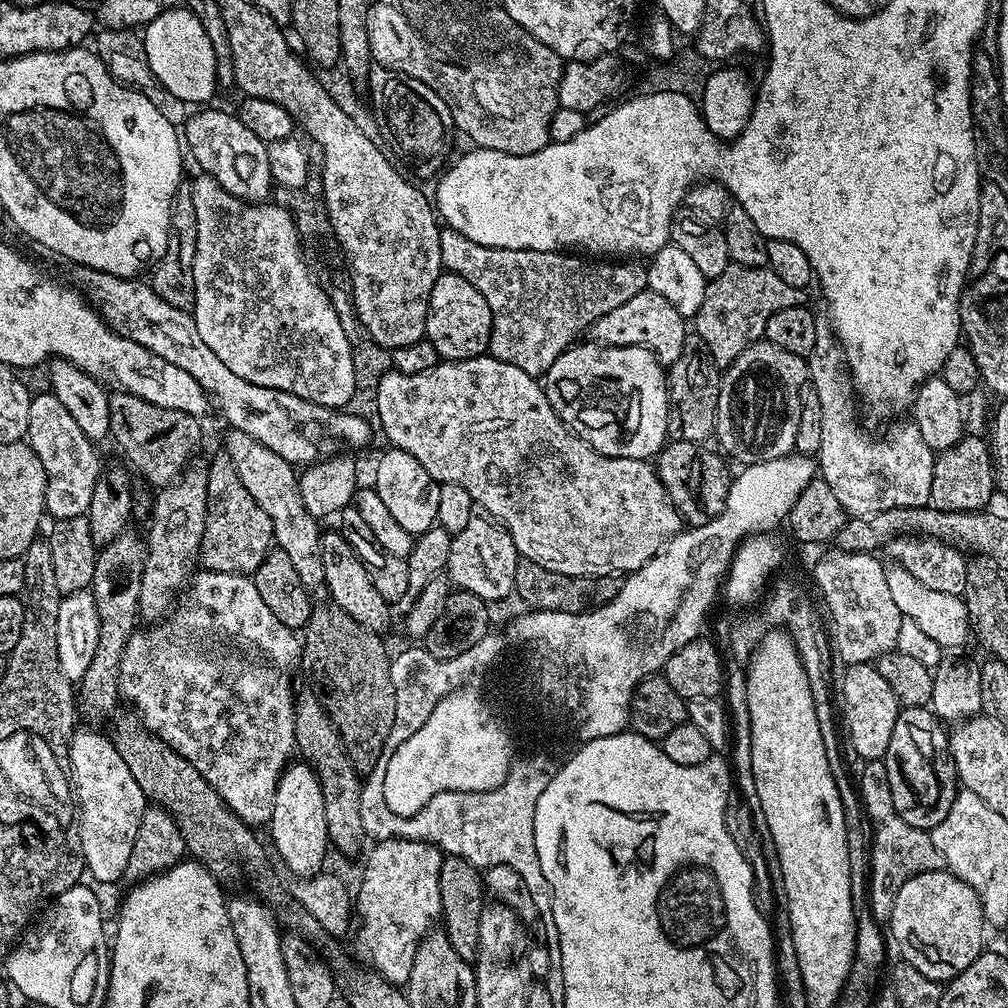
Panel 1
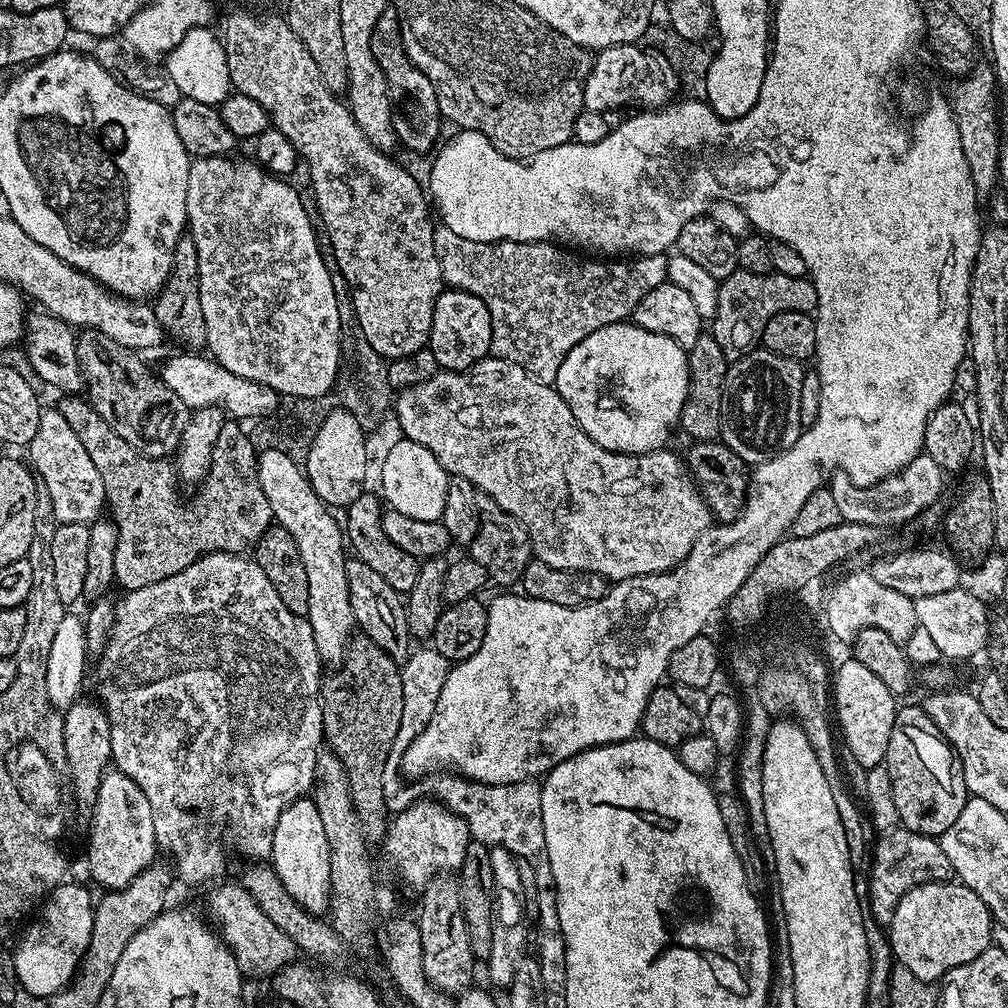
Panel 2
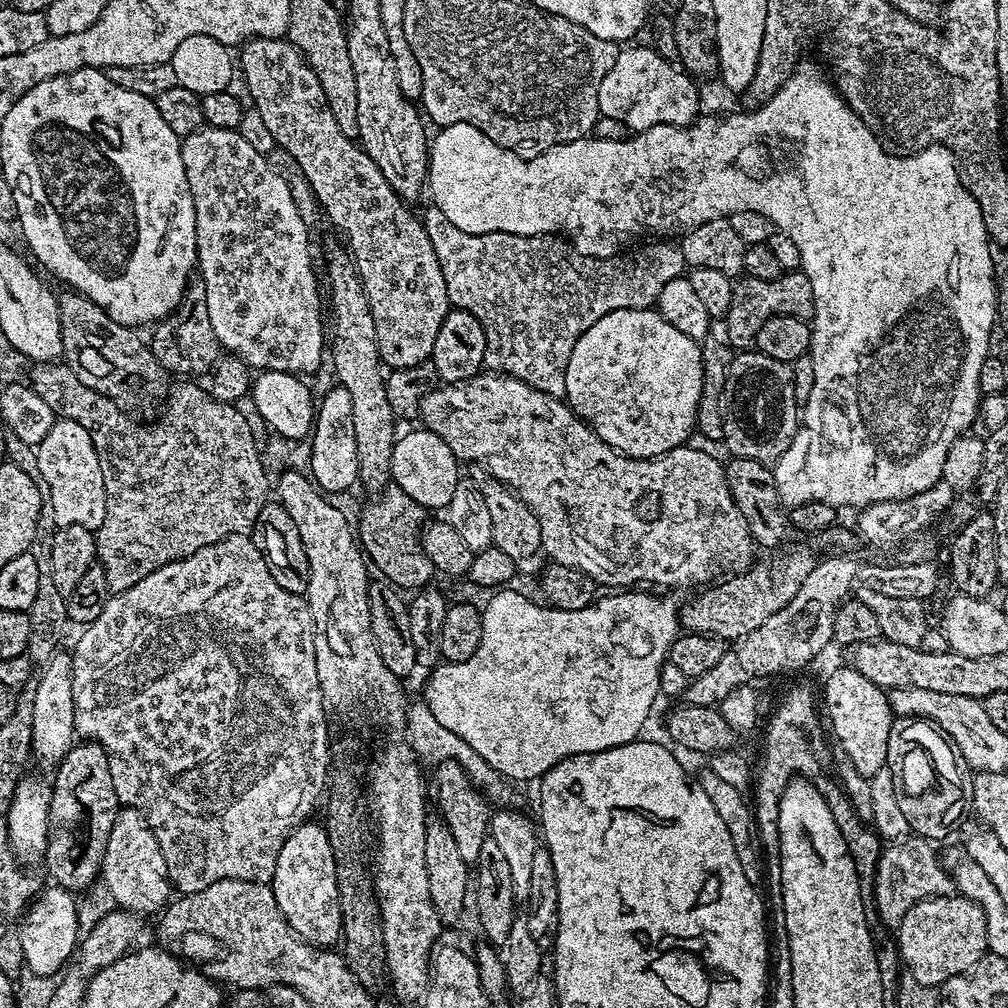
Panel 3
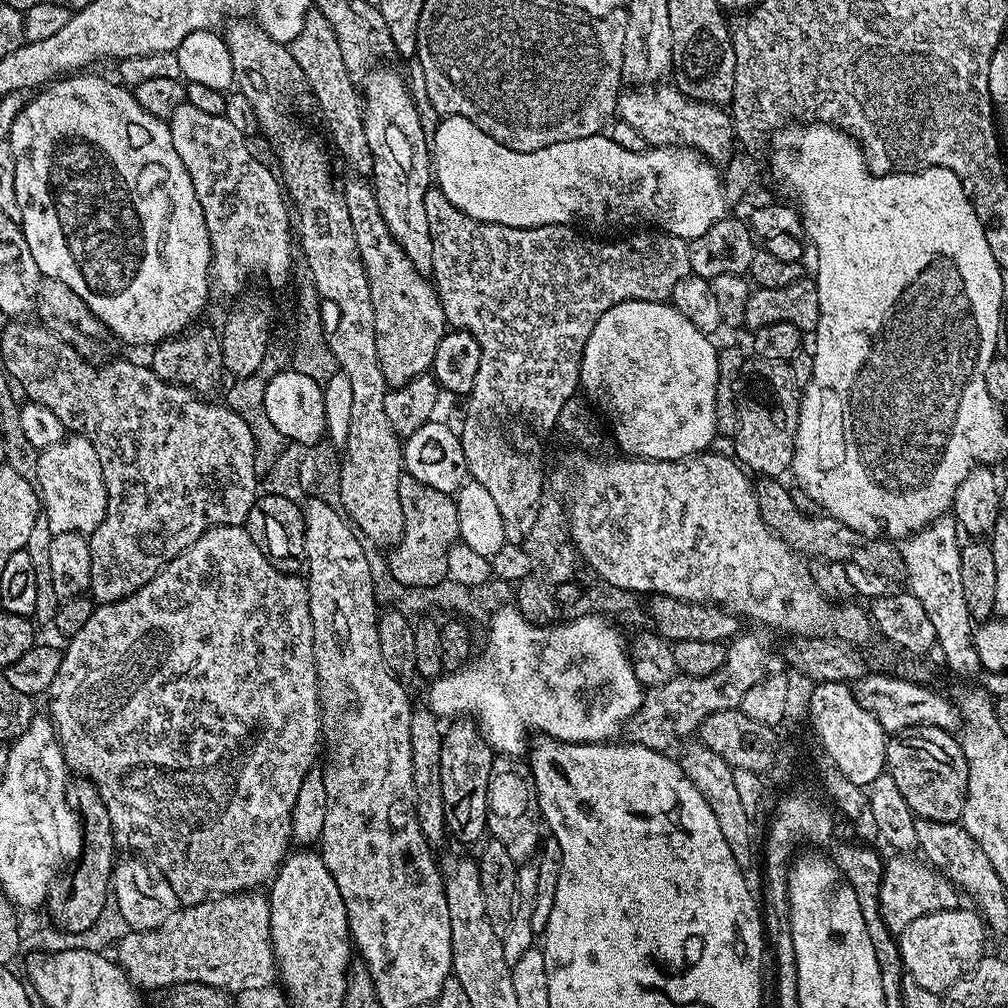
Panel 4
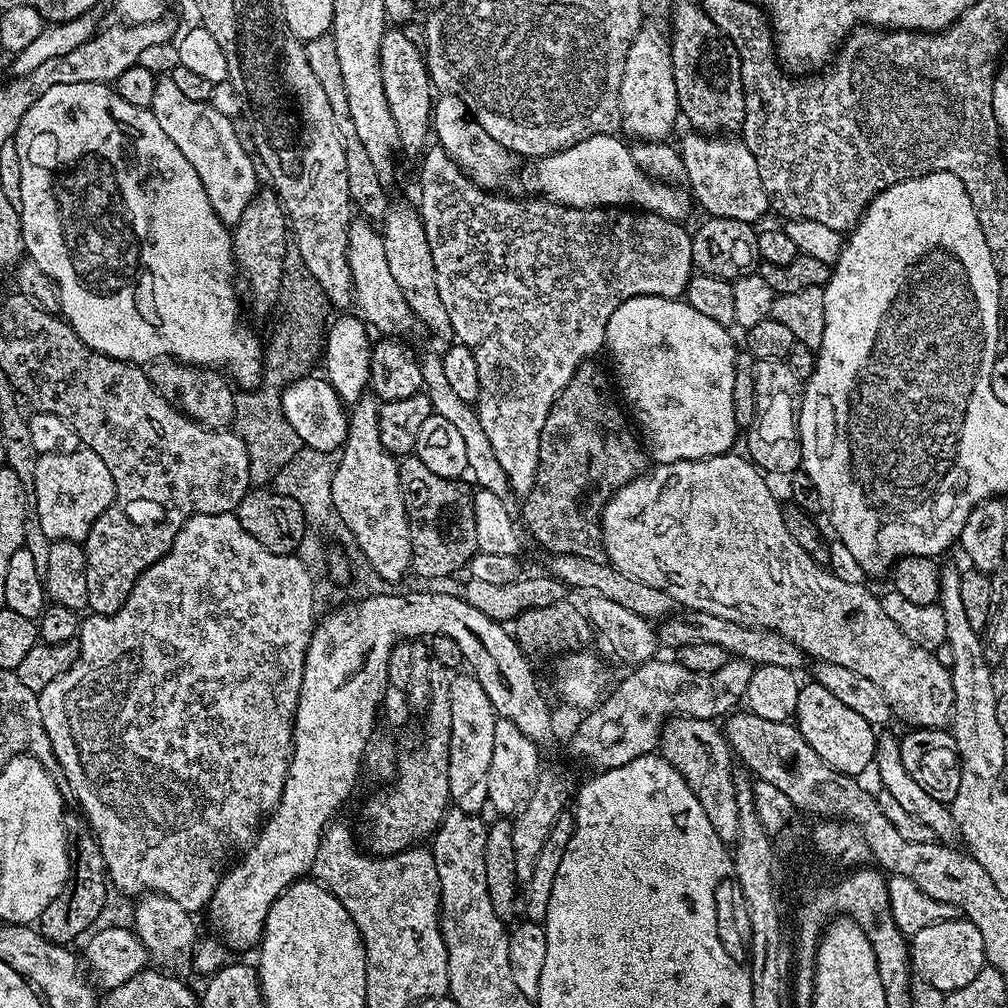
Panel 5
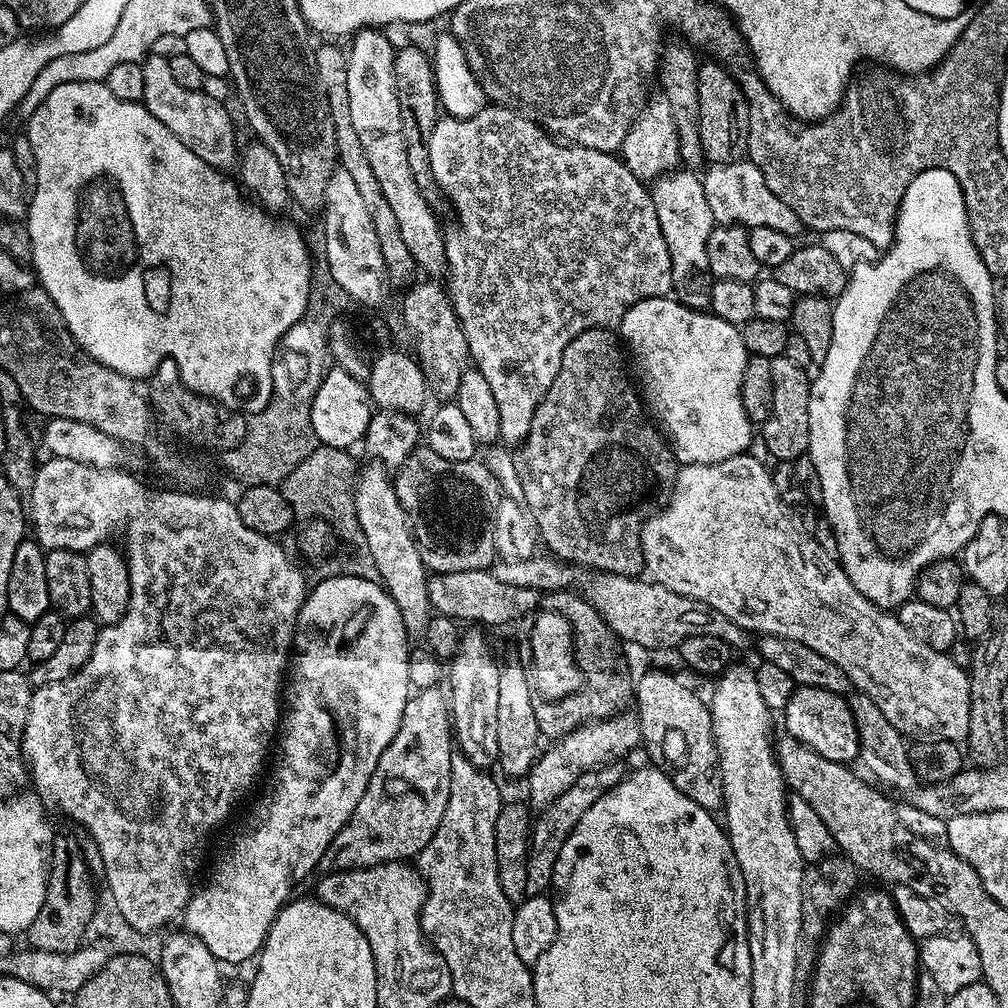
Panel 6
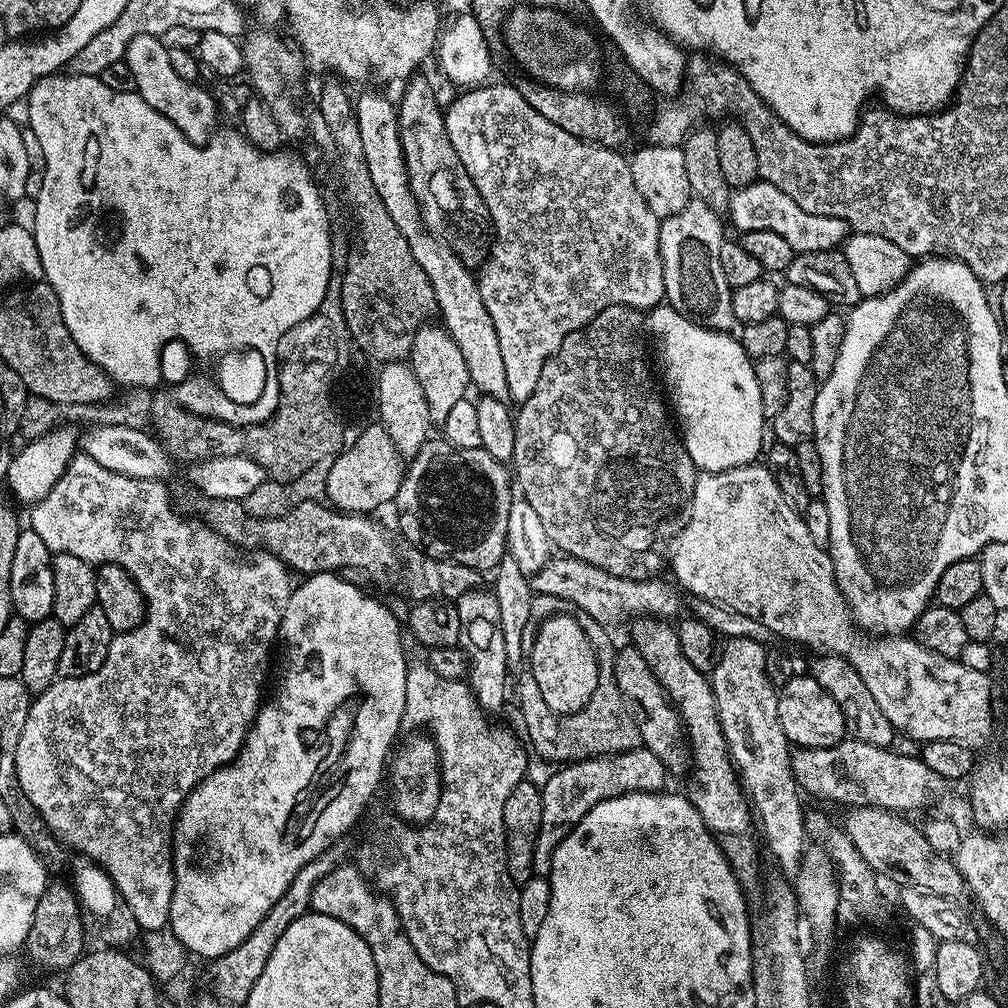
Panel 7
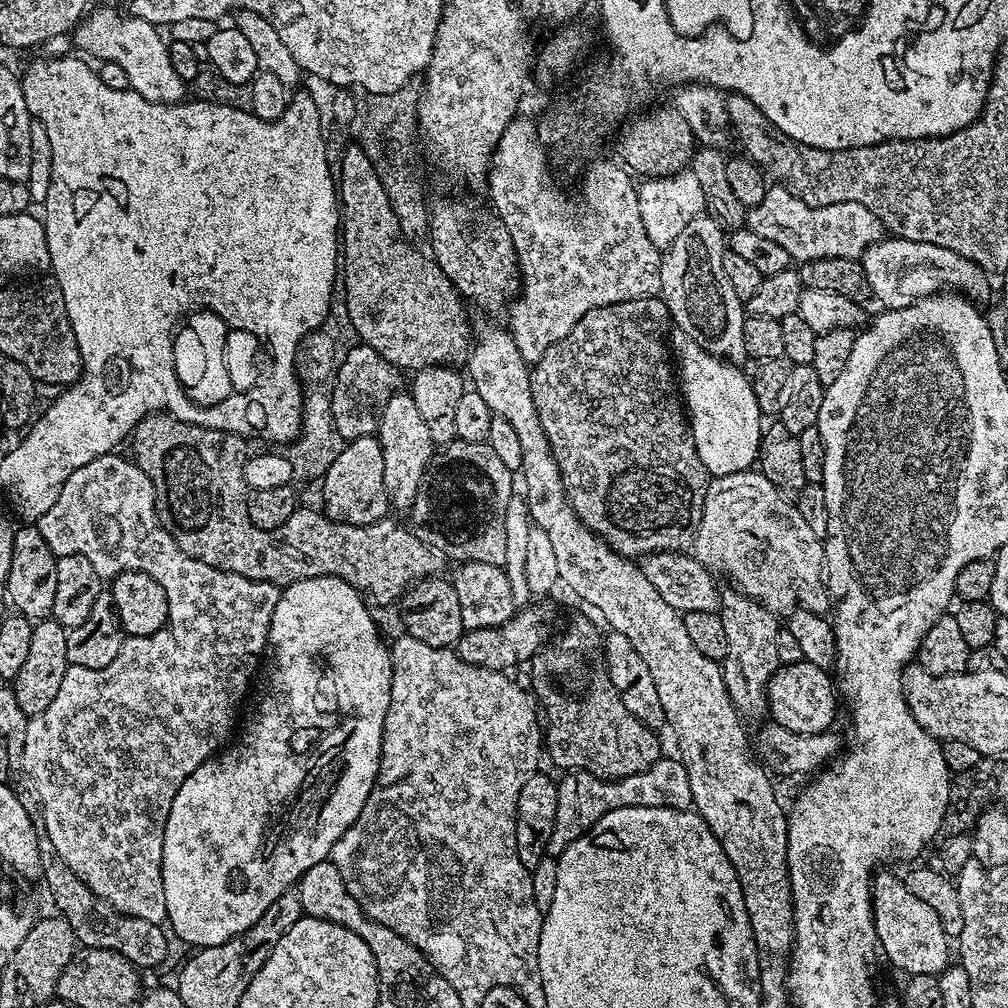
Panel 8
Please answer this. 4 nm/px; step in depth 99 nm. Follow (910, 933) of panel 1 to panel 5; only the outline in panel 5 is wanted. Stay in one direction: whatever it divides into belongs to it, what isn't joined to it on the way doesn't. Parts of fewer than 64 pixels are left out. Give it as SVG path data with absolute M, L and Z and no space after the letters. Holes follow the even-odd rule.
M963 918L938 922L936 926L918 930L918 934L910 937L910 951L913 973L930 982L930 986L938 986L938 990L946 994L969 985L986 966L982 934L978 926Z

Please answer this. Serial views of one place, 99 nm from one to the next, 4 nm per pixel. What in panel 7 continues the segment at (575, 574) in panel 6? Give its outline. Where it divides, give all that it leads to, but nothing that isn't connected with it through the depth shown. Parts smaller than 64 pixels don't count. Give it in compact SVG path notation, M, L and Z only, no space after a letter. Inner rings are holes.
M553 555L552 559L546 562L546 566L542 566L542 570L538 570L538 574L530 578L530 583L535 595L550 594L554 598L566 598L566 602L574 602L574 606L578 606L580 612L590 614L590 618L605 626L620 624L628 619L631 621L633 618L672 618L668 616L681 615L679 614L681 593L671 583L668 585L664 578L650 580L618 578L598 566L587 564L573 556Z

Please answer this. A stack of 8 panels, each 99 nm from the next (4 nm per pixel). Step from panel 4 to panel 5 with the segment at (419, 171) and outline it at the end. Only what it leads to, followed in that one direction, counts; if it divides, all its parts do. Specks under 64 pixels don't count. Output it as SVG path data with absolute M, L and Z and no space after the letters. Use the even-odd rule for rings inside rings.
M400 204L389 207L382 221L387 265L394 276L406 304L410 306L415 319L425 324L432 332L451 333L450 314L446 314L446 305L438 295L438 282L434 274L434 254L430 254L430 242L426 242L426 230L415 207L407 208Z

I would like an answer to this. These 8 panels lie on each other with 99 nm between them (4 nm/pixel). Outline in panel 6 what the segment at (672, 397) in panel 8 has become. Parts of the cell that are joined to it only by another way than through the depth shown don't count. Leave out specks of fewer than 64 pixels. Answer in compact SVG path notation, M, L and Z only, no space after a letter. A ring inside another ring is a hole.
M591 328L582 334L578 334L578 338L570 341L562 354L562 366L558 370L550 390L546 390L538 410L534 410L534 418L530 422L530 430L526 434L524 443L515 449L514 457L518 482L522 482L522 489L525 495L524 504L526 505L526 511L538 533L539 539L542 541L543 547L545 544L549 548L545 549L553 557L569 564L583 566L589 570L613 572L619 576L639 577L645 571L644 555L638 550L628 552L628 512L635 510L636 503L647 492L652 492L655 488L662 487L663 484L665 486L671 485L675 481L678 461L672 454L669 441L662 435L661 429L650 419L649 413L646 411L645 401L642 399L637 385L635 383L632 385L628 381L628 368L624 365L624 356L626 360L626 352L622 347L619 335L615 331L606 328Z

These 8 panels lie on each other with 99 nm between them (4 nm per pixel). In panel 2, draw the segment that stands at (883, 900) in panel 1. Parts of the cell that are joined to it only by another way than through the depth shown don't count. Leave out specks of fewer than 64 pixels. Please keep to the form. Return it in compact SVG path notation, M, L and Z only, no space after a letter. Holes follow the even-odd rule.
M897 826L883 833L876 844L876 853L870 856L870 916L881 926L891 925L894 910L898 910L898 902L914 890L914 886L922 886L930 882L951 881L954 873L950 866L950 858L946 858L946 850L942 850L939 839L935 836L923 836L912 832L909 828Z

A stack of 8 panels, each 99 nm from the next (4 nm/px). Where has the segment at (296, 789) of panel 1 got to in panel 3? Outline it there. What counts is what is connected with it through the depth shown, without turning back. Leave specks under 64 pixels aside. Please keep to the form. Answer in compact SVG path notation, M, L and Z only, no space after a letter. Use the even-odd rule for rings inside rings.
M305 822L289 834L282 850L278 850L278 866L274 866L272 875L272 893L278 902L278 910L286 918L286 922L307 944L332 946L342 936L342 910L338 894L338 878L336 877L336 859L330 846L327 827L323 823Z

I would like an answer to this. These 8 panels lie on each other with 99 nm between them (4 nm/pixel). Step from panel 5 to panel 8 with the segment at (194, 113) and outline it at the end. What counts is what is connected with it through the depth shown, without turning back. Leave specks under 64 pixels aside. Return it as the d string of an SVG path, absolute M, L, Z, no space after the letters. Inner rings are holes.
M95 8L76 25L70 36L71 43L75 47L77 44L79 51L93 61L118 62L118 66L126 70L126 78L130 78L131 91L142 94L142 98L155 104L181 103L186 96L186 81L178 78L174 66L170 66L168 45L165 37L160 37L161 29L137 16L123 16L116 8Z

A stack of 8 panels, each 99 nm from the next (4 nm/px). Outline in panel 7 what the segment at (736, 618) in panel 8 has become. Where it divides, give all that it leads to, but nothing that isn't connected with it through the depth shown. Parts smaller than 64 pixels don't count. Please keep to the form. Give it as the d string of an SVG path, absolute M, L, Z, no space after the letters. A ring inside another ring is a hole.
M728 638L723 641L724 649L718 666L710 674L718 722L722 726L722 734L728 743L728 753L732 764L736 767L736 775L740 777L748 803L754 813L763 847L776 859L776 864L788 874L795 873L800 866L800 859L806 851L804 835L805 805L800 805L801 789L792 776L792 760L790 745L782 730L782 722L778 722L778 688L766 678L766 648L757 640L750 638Z

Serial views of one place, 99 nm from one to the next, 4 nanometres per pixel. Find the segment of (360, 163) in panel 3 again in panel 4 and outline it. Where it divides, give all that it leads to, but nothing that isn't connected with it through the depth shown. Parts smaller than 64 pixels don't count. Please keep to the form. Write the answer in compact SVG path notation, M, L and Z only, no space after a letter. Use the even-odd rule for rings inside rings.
M352 178L348 185L343 185L342 195L350 214L350 226L354 226L358 254L370 282L378 366L382 366L382 378L389 388L406 386L410 378L418 378L431 369L438 342L442 342L444 337L446 321L440 295L433 281L413 266L390 234L378 210L376 193L371 183L364 178Z

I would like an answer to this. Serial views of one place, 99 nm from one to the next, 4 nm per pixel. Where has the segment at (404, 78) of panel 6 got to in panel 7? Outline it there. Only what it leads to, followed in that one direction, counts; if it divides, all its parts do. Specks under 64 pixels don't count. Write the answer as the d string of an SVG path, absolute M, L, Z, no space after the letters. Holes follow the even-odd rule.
M414 74L408 78L397 105L399 136L411 192L419 204L427 229L450 246L465 264L476 266L484 262L490 250L492 234L489 211L461 158L450 146L445 132L443 107L440 108L429 80L420 75Z

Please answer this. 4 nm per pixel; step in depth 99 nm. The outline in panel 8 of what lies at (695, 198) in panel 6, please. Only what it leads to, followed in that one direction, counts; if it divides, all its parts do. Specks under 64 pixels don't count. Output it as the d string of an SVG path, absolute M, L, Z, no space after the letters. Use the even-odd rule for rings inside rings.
M708 214L694 218L694 222L674 238L670 247L663 249L660 296L668 308L671 323L679 331L698 342L702 350L740 366L748 356L742 334L746 308L722 271L725 250L726 232L720 223Z

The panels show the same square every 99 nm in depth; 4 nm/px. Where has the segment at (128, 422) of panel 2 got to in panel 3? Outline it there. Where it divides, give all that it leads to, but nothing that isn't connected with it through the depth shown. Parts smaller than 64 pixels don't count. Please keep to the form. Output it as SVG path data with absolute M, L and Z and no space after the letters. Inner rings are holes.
M75 290L59 293L58 322L62 328L63 359L78 374L82 386L90 386L98 394L108 396L125 409L156 404L170 392L170 376L156 360L151 347L137 329L120 324L106 310L87 300Z

